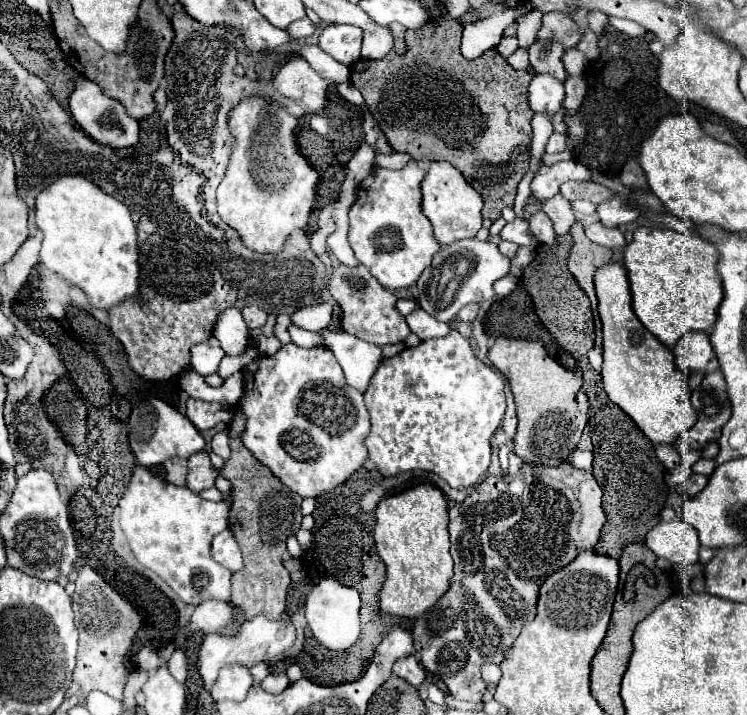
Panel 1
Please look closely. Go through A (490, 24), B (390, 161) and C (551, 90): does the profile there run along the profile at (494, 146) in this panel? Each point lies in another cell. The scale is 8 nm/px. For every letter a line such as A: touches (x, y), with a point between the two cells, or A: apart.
A: touches (461, 51)
B: touches (405, 152)
C: touches (527, 95)

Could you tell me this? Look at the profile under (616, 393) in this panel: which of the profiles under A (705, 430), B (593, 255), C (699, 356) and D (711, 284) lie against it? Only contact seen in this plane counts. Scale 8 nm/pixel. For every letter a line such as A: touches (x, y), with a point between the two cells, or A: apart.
A: touches (694, 420)
B: touches (593, 275)
C: touches (677, 366)
D: touches (635, 313)

